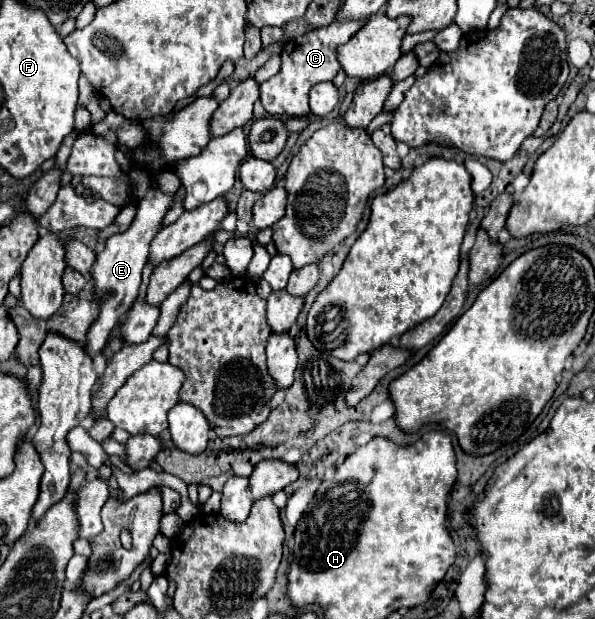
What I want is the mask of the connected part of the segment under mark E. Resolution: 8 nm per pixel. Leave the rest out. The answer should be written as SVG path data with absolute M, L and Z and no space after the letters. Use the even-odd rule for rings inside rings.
M150 190L144 196L144 200L140 200L136 218L132 220L130 228L122 234L114 234L112 238L108 238L106 248L98 254L96 264L92 266L92 278L94 278L96 294L102 296L108 290L110 298L106 298L102 302L102 312L98 316L98 320L92 324L92 328L88 330L88 340L86 340L84 348L88 348L90 356L96 356L104 350L112 330L116 328L116 324L120 320L126 318L126 312L136 302L138 288L140 288L140 282L142 282L142 268L148 262L148 254L150 254L150 242L162 230L162 218L174 206L174 200L176 200L176 194L164 194L160 190Z

